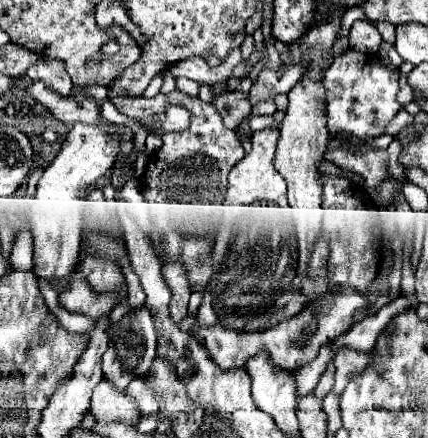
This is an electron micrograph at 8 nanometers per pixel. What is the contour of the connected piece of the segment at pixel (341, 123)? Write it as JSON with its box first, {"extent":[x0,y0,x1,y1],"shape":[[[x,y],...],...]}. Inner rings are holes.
{"extent":[323,50,401,140],"shape":[[[347,50],[335,58],[335,62],[329,68],[329,74],[325,74],[323,80],[329,102],[327,128],[343,140],[349,140],[349,136],[357,136],[361,140],[381,136],[385,126],[401,108],[401,104],[395,98],[399,90],[399,72],[391,70],[379,56]]]}

